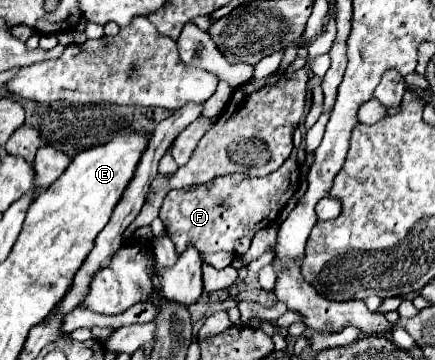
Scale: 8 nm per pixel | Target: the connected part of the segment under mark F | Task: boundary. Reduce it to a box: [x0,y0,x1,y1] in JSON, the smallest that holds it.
[158,157,300,255]

